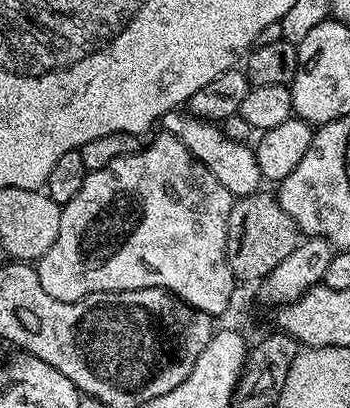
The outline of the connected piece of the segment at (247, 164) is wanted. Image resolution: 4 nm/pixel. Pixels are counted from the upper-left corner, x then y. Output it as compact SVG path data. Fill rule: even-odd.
M182 110L167 112L162 118L163 124L163 131L178 138L178 142L182 142L196 160L205 164L214 174L214 178L218 178L218 182L226 186L226 190L230 190L233 198L253 196L261 187L262 177L258 170L256 153L247 143L229 140L220 126L212 122L203 122Z

